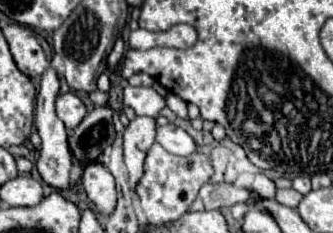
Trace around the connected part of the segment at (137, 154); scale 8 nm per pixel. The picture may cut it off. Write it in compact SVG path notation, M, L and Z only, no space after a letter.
M137 116L125 128L123 156L125 156L125 166L129 172L129 184L133 190L143 176L143 160L153 142L155 142L155 120L153 118Z

